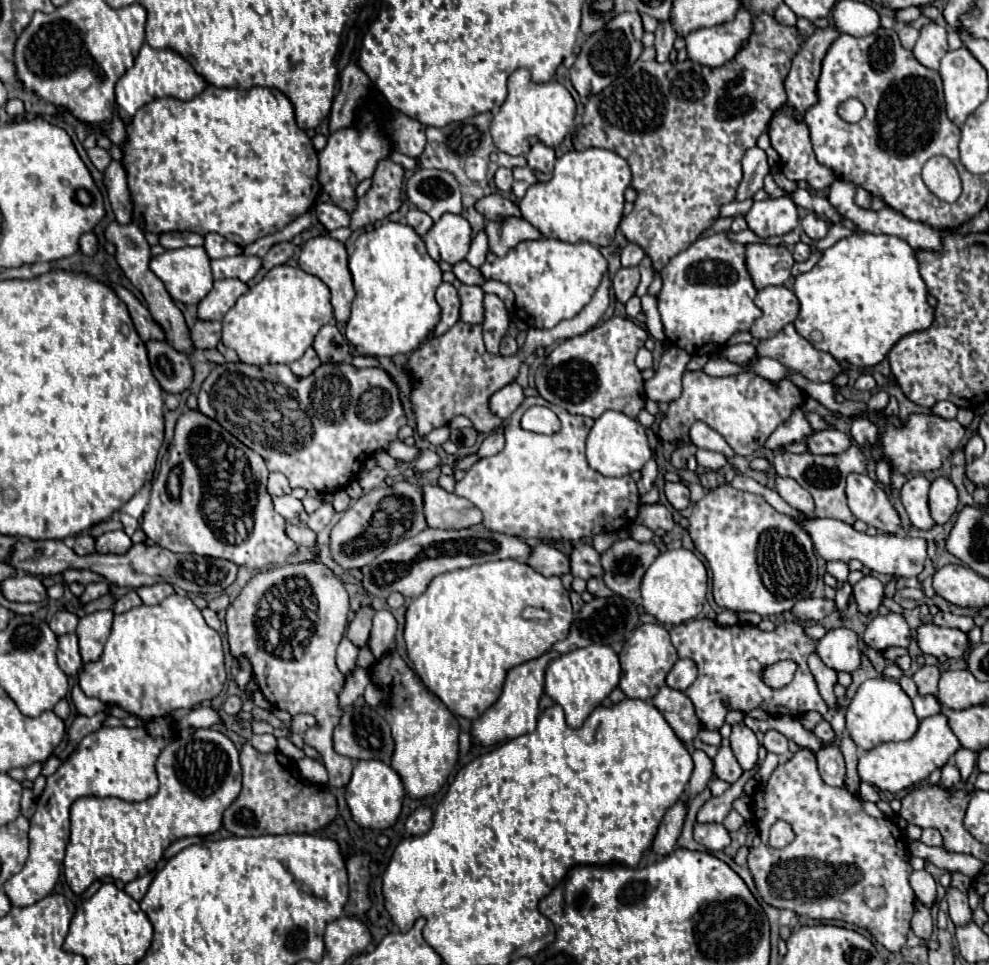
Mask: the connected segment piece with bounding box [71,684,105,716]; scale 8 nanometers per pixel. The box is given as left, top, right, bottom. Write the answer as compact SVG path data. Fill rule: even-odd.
M75 684L73 690L71 690L71 702L75 704L77 712L83 714L83 716L93 716L93 714L97 714L97 712L103 712L103 708L105 708L101 700L85 696L77 684Z

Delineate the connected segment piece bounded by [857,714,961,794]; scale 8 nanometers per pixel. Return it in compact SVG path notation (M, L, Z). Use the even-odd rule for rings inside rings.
M945 714L929 716L919 722L919 730L913 734L913 738L903 742L885 742L877 744L871 750L867 750L857 764L857 772L863 782L877 786L879 790L887 792L901 792L921 780L925 780L935 768L945 766L947 760L961 748L957 736L951 732Z

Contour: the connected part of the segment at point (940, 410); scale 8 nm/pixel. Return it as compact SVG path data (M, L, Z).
M937 402L933 408L931 408L931 412L935 414L935 416L941 416L941 418L945 418L945 420L953 420L955 416L957 416L957 406L953 404L953 402Z

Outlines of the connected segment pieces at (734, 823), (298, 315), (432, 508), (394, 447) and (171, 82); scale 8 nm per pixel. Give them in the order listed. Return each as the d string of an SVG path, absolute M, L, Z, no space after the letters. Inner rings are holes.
M731 810L731 814L729 814L729 816L725 818L725 822L723 822L723 826L725 826L729 832L737 832L743 824L745 824L743 816L741 816L741 814L737 814L735 810Z
M281 264L243 294L223 318L223 344L235 350L245 364L291 364L313 344L321 326L333 320L329 288L313 274Z
M421 486L425 500L425 520L429 528L469 528L481 524L481 512L465 498L459 498L441 486Z
M393 442L389 444L389 454L401 462L413 462L419 454L419 448L417 446L407 446L403 442Z
M143 44L139 56L135 58L135 64L131 70L125 72L125 76L117 82L115 94L117 94L117 110L125 124L129 124L139 108L149 104L155 98L177 98L177 100L191 100L193 96L201 94L205 90L207 82L203 76L199 76L193 66L177 52L173 50L155 50L149 44Z

